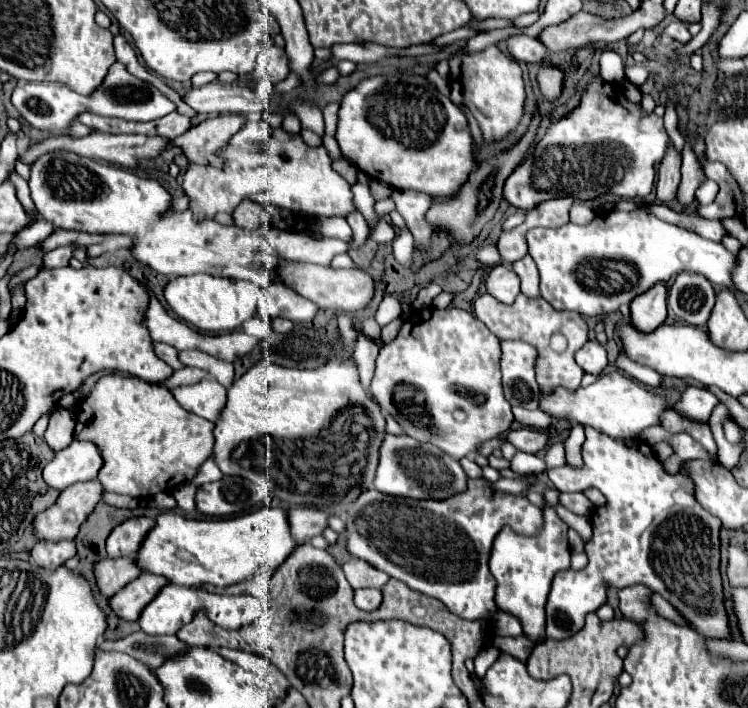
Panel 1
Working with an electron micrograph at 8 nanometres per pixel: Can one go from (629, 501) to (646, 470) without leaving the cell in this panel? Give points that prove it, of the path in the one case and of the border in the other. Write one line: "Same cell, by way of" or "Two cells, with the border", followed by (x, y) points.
Same cell, by way of (634, 485)

